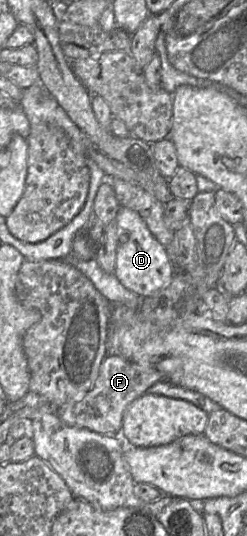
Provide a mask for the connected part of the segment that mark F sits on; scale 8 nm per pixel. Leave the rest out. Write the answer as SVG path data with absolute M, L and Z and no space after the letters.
M116 355L103 360L92 388L80 400L71 400L55 410L61 421L70 427L86 428L107 436L120 436L123 414L128 405L144 394L153 384L164 381L154 368L143 366Z

